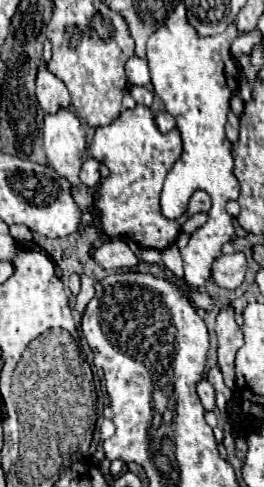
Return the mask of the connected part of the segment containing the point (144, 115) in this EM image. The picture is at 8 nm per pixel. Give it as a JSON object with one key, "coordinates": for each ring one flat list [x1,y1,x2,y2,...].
{"coordinates":[[136,105,136,109,126,109,112,125,98,127,94,139,90,143,90,155,104,163,110,169,110,175,96,189,96,209,100,217,102,231,108,237,126,237,138,243,144,249,166,249,180,235,182,225,194,213,210,209,210,197,206,191,196,191,190,199,188,211,184,217,170,221,160,213,160,191,162,183,172,169,172,165,180,159,184,151,180,141,180,131,172,129,162,135,156,125,150,107]]}

